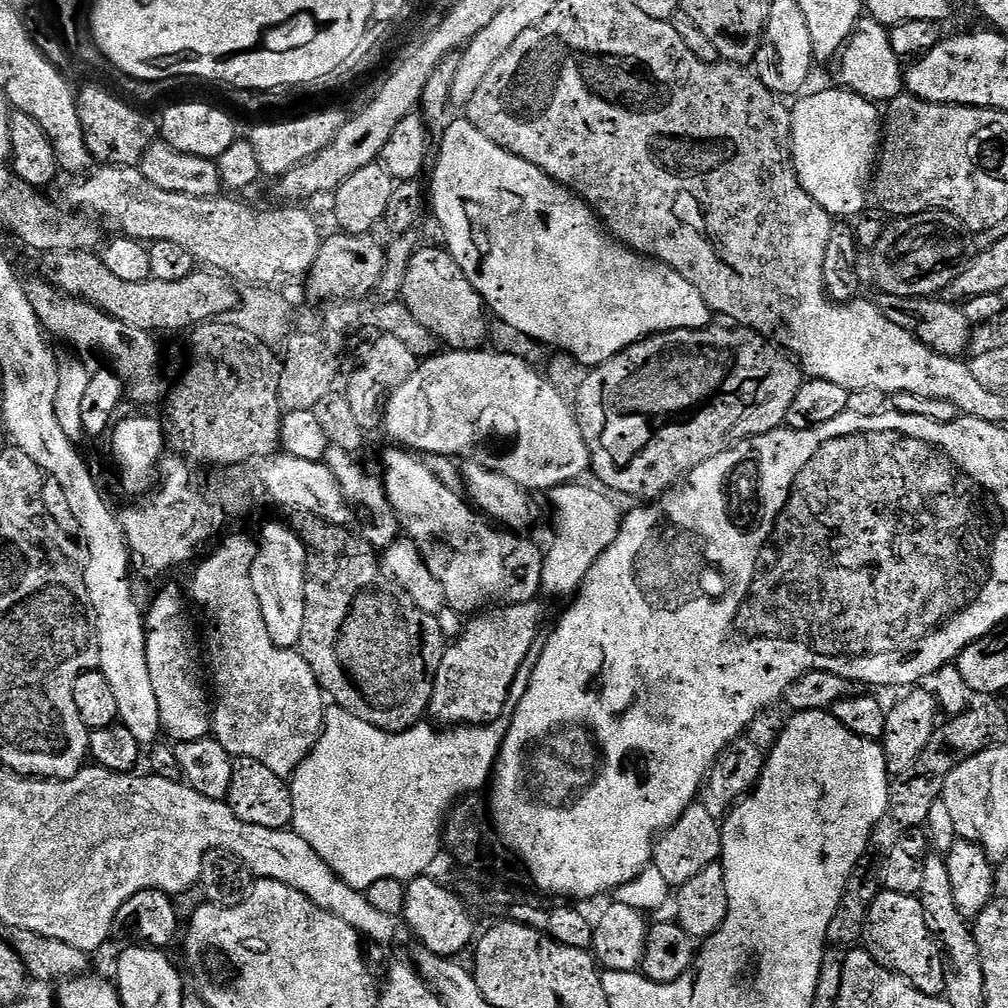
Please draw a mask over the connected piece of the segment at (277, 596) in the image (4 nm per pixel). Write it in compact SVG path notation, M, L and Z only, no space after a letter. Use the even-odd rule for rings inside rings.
M268 524L261 530L250 570L250 582L254 582L254 594L258 594L262 618L266 618L266 630L270 630L270 638L274 638L279 648L295 649L302 638L309 598L309 593L304 592L304 563L308 556L309 549L295 527Z

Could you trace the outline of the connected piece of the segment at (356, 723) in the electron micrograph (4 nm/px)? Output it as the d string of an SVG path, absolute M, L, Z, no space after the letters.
M332 706L324 713L324 729L320 732L318 742L314 746L312 753L300 763L298 770L290 778L292 789L292 801L294 802L294 814L292 815L291 827L326 862L333 874L342 882L348 884L350 888L357 890L368 890L371 884L376 884L379 880L402 880L409 882L416 876L423 876L429 871L431 864L435 862L436 855L442 848L442 829L446 824L446 817L454 802L459 801L467 792L476 792L480 787L489 783L490 777L496 767L496 758L500 754L500 745L503 743L503 735L492 726L448 726L444 732L435 732L431 728L433 725L428 722L415 724L412 728L407 728L404 732L384 732L380 728L375 728L373 724L362 722L354 714L350 714L345 708Z

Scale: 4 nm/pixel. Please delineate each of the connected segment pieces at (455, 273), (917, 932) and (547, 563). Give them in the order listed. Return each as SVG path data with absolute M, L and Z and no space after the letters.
M419 247L409 262L405 282L416 291L406 298L416 320L443 345L451 350L479 350L485 345L490 321L487 305L447 249Z
M877 891L865 922L863 947L886 970L896 972L927 996L944 996L945 957L937 937L928 928L924 905L916 896Z
M573 482L551 489L552 508L556 511L556 537L546 548L544 558L542 592L545 597L571 597L588 577L596 559L612 545L618 534L622 512L616 509L613 497L607 491L596 488L587 488L584 482Z

